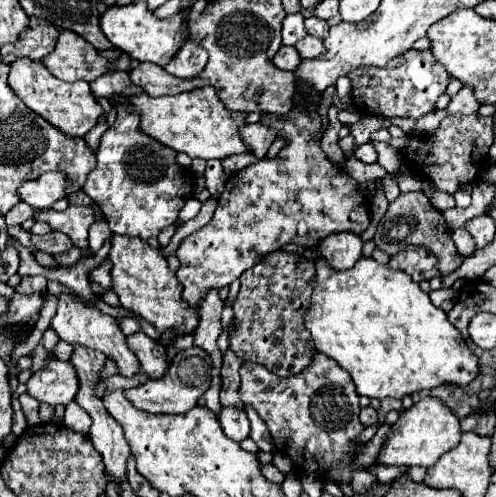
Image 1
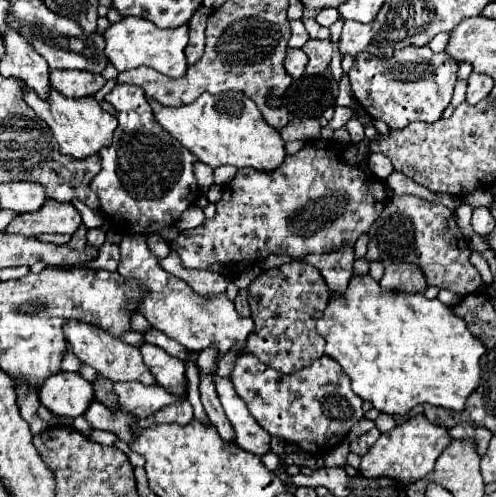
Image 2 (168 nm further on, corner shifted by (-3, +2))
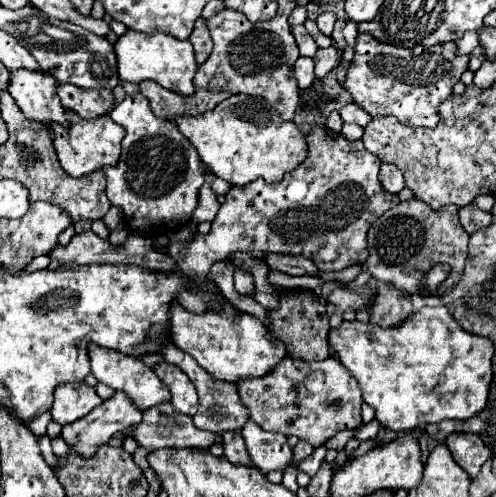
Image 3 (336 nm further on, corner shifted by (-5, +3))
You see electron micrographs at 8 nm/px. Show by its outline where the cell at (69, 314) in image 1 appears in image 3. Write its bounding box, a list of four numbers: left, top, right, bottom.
[88,346,170,410]

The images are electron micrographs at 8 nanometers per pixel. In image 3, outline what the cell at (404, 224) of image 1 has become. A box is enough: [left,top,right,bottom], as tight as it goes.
[366,198,470,296]

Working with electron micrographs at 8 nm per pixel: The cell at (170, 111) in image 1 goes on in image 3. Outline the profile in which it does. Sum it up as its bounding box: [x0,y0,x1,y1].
[174,94,306,186]

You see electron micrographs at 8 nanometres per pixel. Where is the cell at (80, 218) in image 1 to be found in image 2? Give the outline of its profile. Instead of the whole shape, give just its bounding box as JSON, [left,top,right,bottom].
[4,201,82,237]

